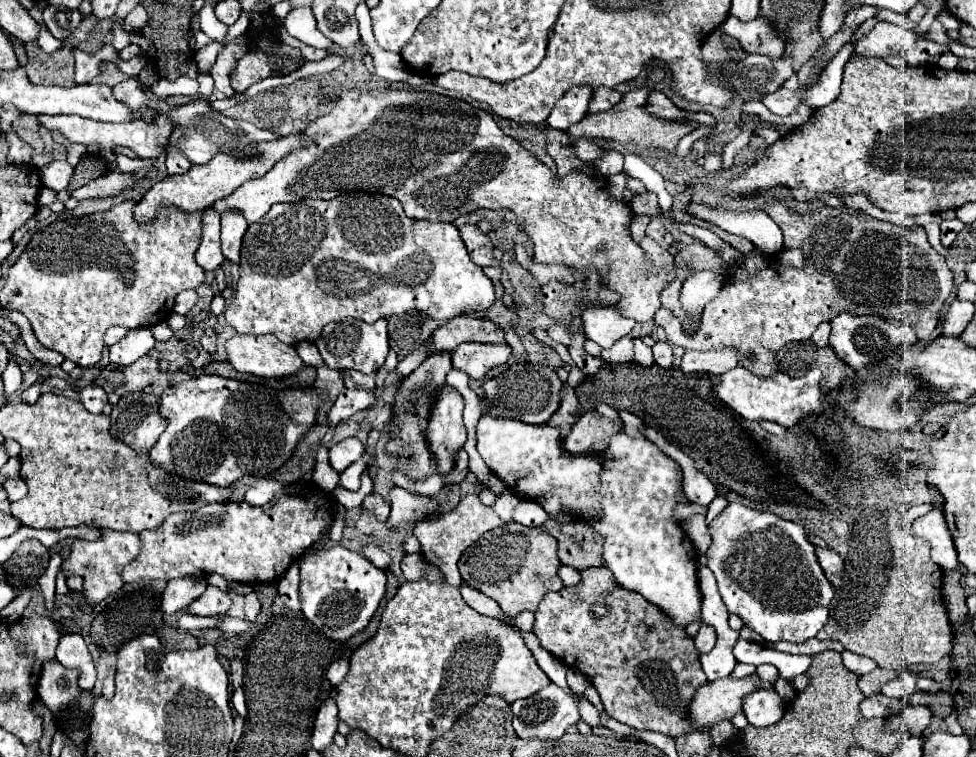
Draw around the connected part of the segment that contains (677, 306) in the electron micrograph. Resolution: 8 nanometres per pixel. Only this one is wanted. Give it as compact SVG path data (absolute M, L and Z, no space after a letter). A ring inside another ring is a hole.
M675 279L675 281L673 281L673 283L663 291L663 295L661 295L661 303L663 303L663 307L671 309L671 311L679 317L679 321L683 323L685 313L683 313L681 303L679 303L679 289L681 289L681 281Z

